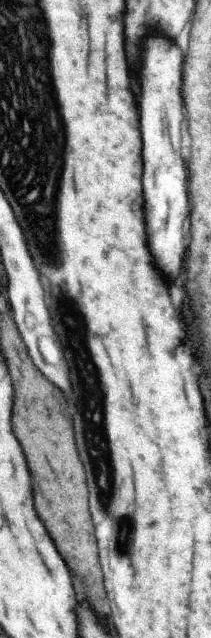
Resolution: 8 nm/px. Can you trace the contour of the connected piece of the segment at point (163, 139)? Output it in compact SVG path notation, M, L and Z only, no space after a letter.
M163 36L147 40L143 54L141 76L141 128L143 128L143 192L145 192L145 220L149 222L149 248L155 266L161 270L167 284L171 284L181 268L185 252L183 222L189 214L185 192L185 164L181 158L181 120L183 104L179 96L181 84L181 50Z

